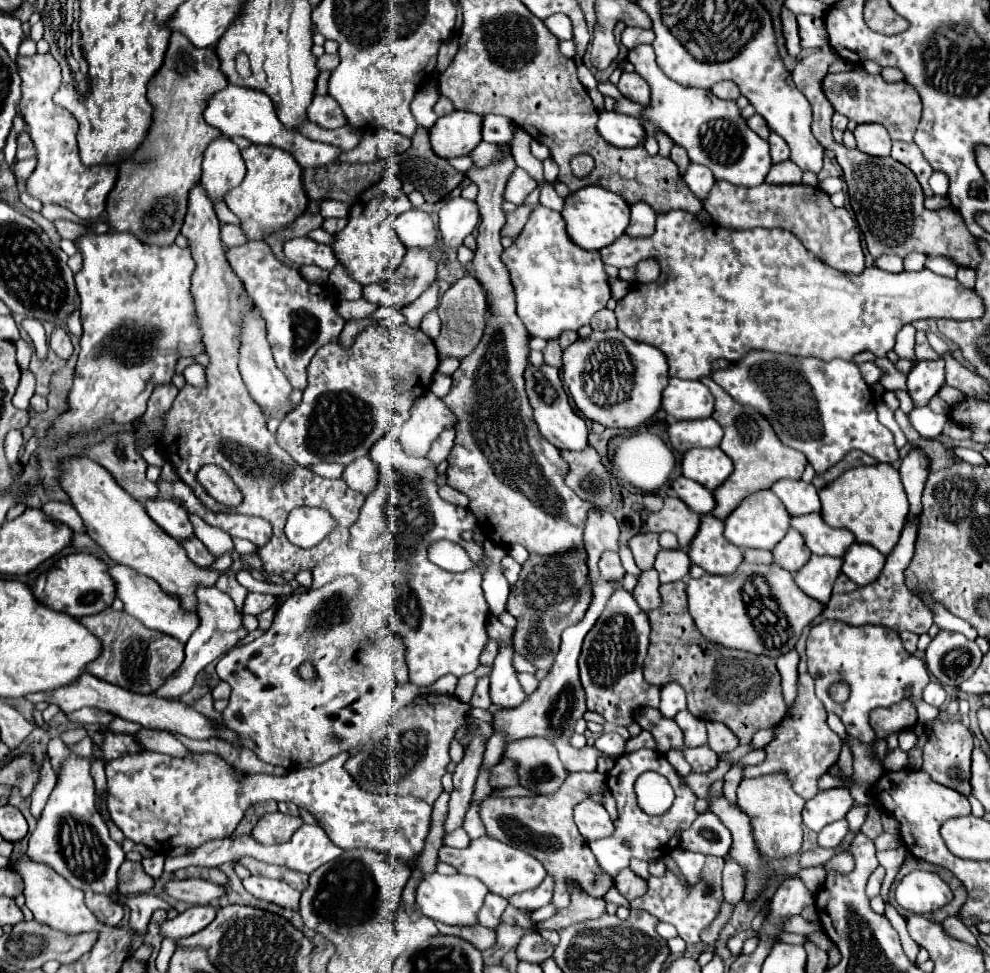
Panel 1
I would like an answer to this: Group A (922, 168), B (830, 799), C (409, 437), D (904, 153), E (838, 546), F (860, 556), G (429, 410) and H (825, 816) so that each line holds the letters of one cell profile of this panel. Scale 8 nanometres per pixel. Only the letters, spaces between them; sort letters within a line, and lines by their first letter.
A D
B H
C G
E
F

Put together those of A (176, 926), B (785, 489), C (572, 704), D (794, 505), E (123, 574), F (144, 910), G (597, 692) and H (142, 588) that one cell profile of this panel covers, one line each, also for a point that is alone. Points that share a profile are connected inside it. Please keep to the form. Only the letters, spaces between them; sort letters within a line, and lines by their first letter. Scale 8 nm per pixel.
A
B D
C
E H
F
G

